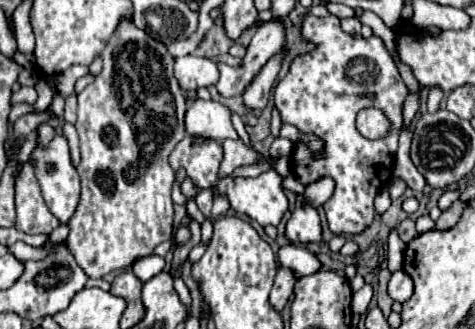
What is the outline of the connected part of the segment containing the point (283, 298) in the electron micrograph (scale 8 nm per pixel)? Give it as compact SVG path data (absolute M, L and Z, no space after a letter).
M279 268L277 276L275 276L275 284L273 284L271 296L269 296L271 306L273 306L277 312L281 312L283 306L287 304L291 292L293 292L293 284L295 284L295 278L293 278L291 270L287 270L287 268Z

